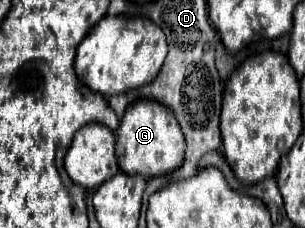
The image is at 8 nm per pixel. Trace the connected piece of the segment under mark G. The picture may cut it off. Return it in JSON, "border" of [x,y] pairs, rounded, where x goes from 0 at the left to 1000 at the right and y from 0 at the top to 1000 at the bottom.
{"border":[[[466,430],[413,474],[413,500],[400,509],[380,570],[380,684],[393,737],[413,763],[459,763],[472,781],[551,763],[590,737],[603,658],[610,614],[597,596],[597,570],[584,561],[584,526],[570,526],[570,491],[557,491],[538,456]]]}

